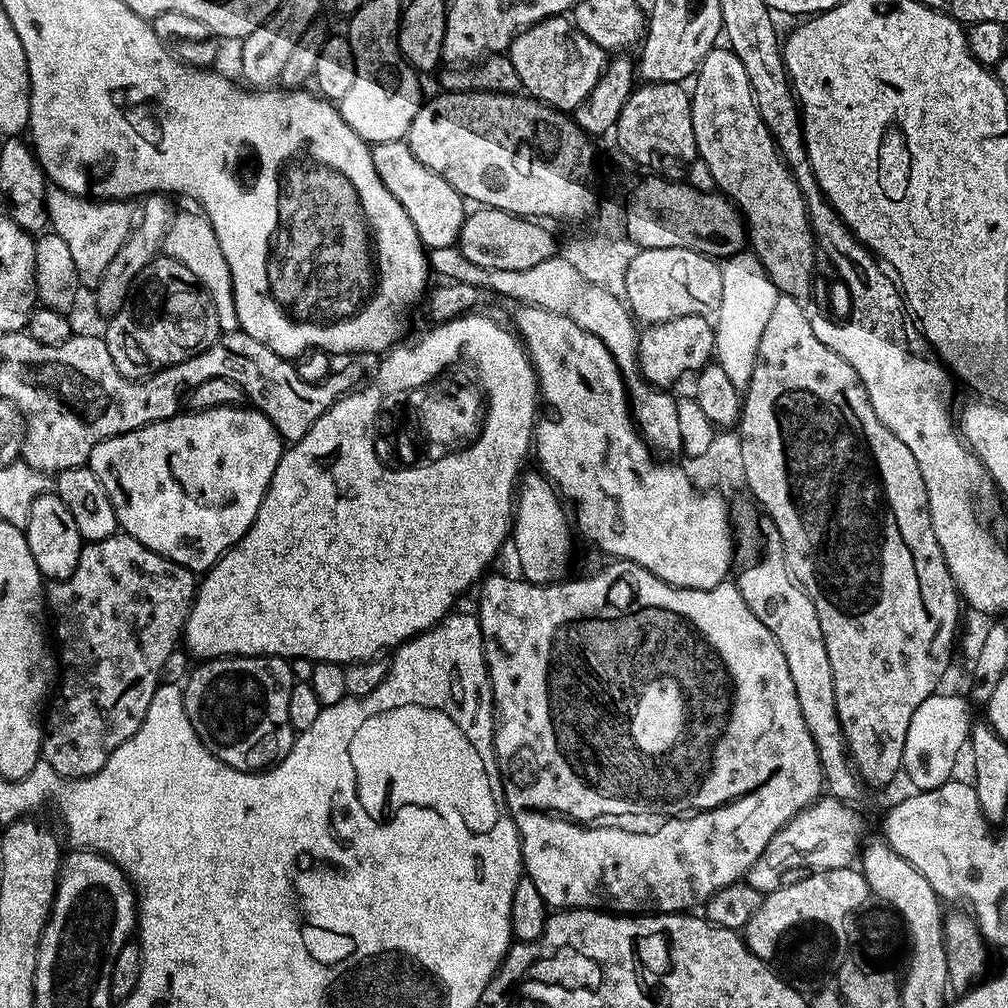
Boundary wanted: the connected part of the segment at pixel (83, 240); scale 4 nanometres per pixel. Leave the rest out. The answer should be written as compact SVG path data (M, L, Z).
M55 186L49 187L46 206L51 231L60 236L70 249L70 258L74 258L74 270L78 270L81 285L88 290L95 289L106 266L110 266L110 258L118 254L118 250L132 232L134 212L131 212L129 205L122 200L97 200L75 196Z

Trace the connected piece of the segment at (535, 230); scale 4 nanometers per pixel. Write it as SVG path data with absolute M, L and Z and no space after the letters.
M476 206L464 217L458 247L466 262L474 262L474 266L488 268L491 272L530 270L530 266L538 266L538 262L546 262L558 252L558 241L552 237L551 230L540 224L543 223L536 218L515 216L506 210Z

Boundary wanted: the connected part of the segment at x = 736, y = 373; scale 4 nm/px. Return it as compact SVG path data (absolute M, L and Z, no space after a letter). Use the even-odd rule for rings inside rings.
M745 250L727 257L720 269L722 274L722 298L719 308L714 312L715 327L715 363L726 370L730 382L738 389L745 389L750 382L750 374L754 372L758 342L762 340L762 330L766 330L766 322L774 310L774 302L778 302L781 293L776 291L774 282L766 274L762 262L756 253Z

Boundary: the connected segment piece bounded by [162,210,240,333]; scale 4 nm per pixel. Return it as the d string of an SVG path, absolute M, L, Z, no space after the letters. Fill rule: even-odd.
M177 211L172 217L172 225L164 236L163 255L173 256L200 283L205 294L212 299L214 314L218 318L221 333L235 332L240 327L238 310L234 310L234 290L230 278L230 266L226 266L226 258L222 258L222 246L218 246L218 238L214 230L208 225L207 216L199 211Z

